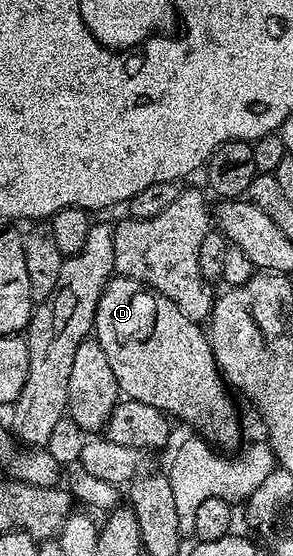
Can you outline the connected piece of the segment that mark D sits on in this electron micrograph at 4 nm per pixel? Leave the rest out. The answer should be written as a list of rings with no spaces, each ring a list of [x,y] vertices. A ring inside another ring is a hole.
[[[115,277],[110,280],[110,284],[106,287],[106,291],[100,297],[100,305],[96,309],[96,317],[94,318],[93,338],[98,340],[100,349],[104,349],[104,354],[108,356],[108,365],[112,365],[112,373],[118,382],[118,390],[125,398],[135,399],[136,401],[144,401],[144,405],[152,405],[156,409],[165,411],[167,416],[173,417],[175,420],[183,419],[186,423],[191,423],[195,427],[197,434],[205,439],[207,443],[218,449],[226,449],[222,447],[234,447],[242,439],[242,427],[238,424],[238,411],[234,408],[234,399],[231,388],[222,377],[222,371],[218,367],[218,362],[214,356],[214,350],[210,344],[209,334],[204,330],[202,323],[193,323],[188,317],[184,317],[184,313],[180,313],[180,309],[168,297],[164,297],[159,291],[154,291],[144,283],[137,283],[135,279],[124,279]]]

